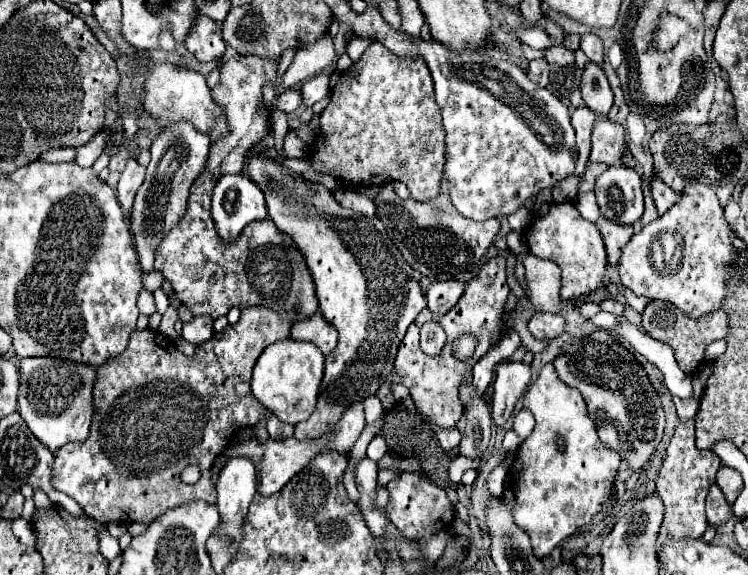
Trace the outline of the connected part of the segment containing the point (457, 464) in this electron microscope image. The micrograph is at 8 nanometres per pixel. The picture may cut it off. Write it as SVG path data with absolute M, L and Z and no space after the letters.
M457 457L451 467L449 467L449 477L453 483L459 483L461 481L461 475L467 471L467 469L477 469L481 463L481 459L469 459L469 457Z

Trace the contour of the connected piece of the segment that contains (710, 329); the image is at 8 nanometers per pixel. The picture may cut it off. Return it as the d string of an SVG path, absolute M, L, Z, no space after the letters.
M651 301L645 311L643 311L643 329L649 337L657 339L657 341L663 341L663 343L669 343L675 351L675 357L677 357L677 363L679 367L691 375L699 363L703 361L705 357L705 347L717 339L725 339L727 333L729 333L729 319L727 319L727 313L723 313L721 309L711 313L711 317L707 317L707 321L691 321L691 317L683 317L683 313L679 313L679 309L671 303L665 303L665 301Z

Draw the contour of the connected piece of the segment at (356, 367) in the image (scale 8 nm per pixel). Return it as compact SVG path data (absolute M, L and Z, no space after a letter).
M247 151L247 171L243 169L243 175L257 183L257 187L263 191L269 219L281 231L291 235L299 251L305 255L315 281L319 311L323 313L325 321L329 321L339 333L335 351L329 353L325 359L325 377L317 399L317 411L307 421L295 425L297 439L317 439L333 431L333 425L337 425L343 409L347 409L353 401L361 401L373 395L379 385L391 377L393 359L407 327L427 307L425 295L421 293L417 273L407 265L407 261L403 261L403 255L395 249L385 226L377 217L365 217L341 207L335 201L333 193L329 193L329 189L325 189L321 183L313 183L305 175L293 175L275 159L261 157L261 151Z

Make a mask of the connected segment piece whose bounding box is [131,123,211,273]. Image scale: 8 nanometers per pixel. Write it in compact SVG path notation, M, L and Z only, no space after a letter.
M187 123L171 125L171 129L161 131L159 137L153 141L151 163L147 165L145 181L135 195L131 211L131 233L135 237L135 247L145 273L153 271L155 251L163 241L163 237L181 221L187 209L189 187L203 171L209 147L211 147L209 137L203 137L203 133L199 133L193 125Z

